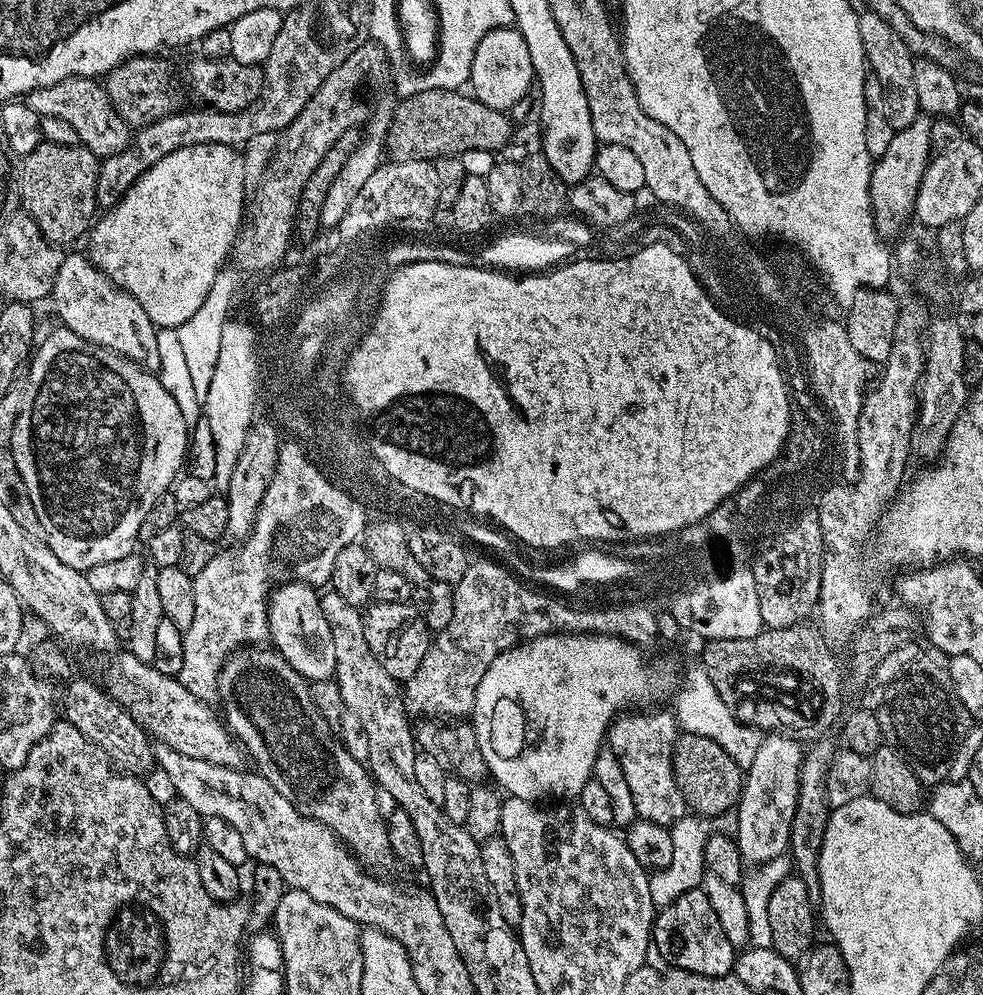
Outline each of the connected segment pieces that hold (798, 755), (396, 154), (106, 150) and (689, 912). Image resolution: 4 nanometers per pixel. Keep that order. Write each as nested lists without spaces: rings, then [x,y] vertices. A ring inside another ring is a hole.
[[[768,734],[761,739],[754,762],[750,762],[744,772],[744,788],[740,792],[740,802],[734,809],[734,835],[745,865],[769,864],[774,858],[788,852],[790,830],[798,806],[800,767],[804,753],[801,741],[789,736]]]
[[[432,89],[401,99],[395,105],[392,124],[388,128],[387,155],[398,162],[410,162],[411,160],[435,162],[441,156],[460,156],[461,153],[468,150],[486,150],[495,154],[499,153],[499,148],[506,147],[512,140],[514,125],[511,119],[505,113],[486,106],[481,100],[468,94],[463,96],[463,94],[464,92],[460,90]]]
[[[71,76],[62,82],[54,82],[54,86],[36,88],[28,93],[26,102],[30,106],[30,110],[37,112],[40,117],[53,116],[54,118],[62,118],[68,125],[74,126],[74,131],[78,133],[80,144],[90,149],[97,158],[118,154],[127,146],[128,141],[134,135],[133,129],[129,128],[128,123],[116,113],[116,107],[110,102],[103,83],[99,79],[90,76]]]
[[[703,887],[682,894],[670,906],[659,909],[652,922],[651,943],[660,951],[660,956],[673,968],[690,970],[694,974],[707,976],[727,976],[733,971],[738,955],[732,947],[730,938],[722,931],[718,922],[718,914],[710,906],[710,898]]]

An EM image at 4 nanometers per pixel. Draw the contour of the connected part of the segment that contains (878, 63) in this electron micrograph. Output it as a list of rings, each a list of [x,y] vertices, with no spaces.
[[[864,10],[858,15],[858,38],[862,38],[862,50],[871,75],[882,82],[884,117],[893,130],[904,128],[921,115],[918,90],[914,86],[914,57],[902,42],[898,30],[878,14]]]

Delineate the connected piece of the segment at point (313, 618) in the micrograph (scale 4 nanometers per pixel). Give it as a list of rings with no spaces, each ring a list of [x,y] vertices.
[[[285,582],[273,591],[268,602],[268,635],[271,647],[280,653],[298,674],[302,674],[305,680],[330,680],[336,675],[336,663],[334,662],[334,638],[330,635],[330,622],[326,622],[326,614],[322,614],[320,596],[317,589],[311,584],[299,582]]]

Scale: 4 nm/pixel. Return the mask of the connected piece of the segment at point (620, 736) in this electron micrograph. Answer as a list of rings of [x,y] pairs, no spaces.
[[[628,710],[617,716],[608,730],[606,744],[617,755],[622,771],[626,774],[637,817],[671,829],[672,825],[683,820],[686,815],[686,805],[682,790],[678,790],[672,761],[672,748],[678,735],[678,725],[671,711],[644,711],[648,710]]]

